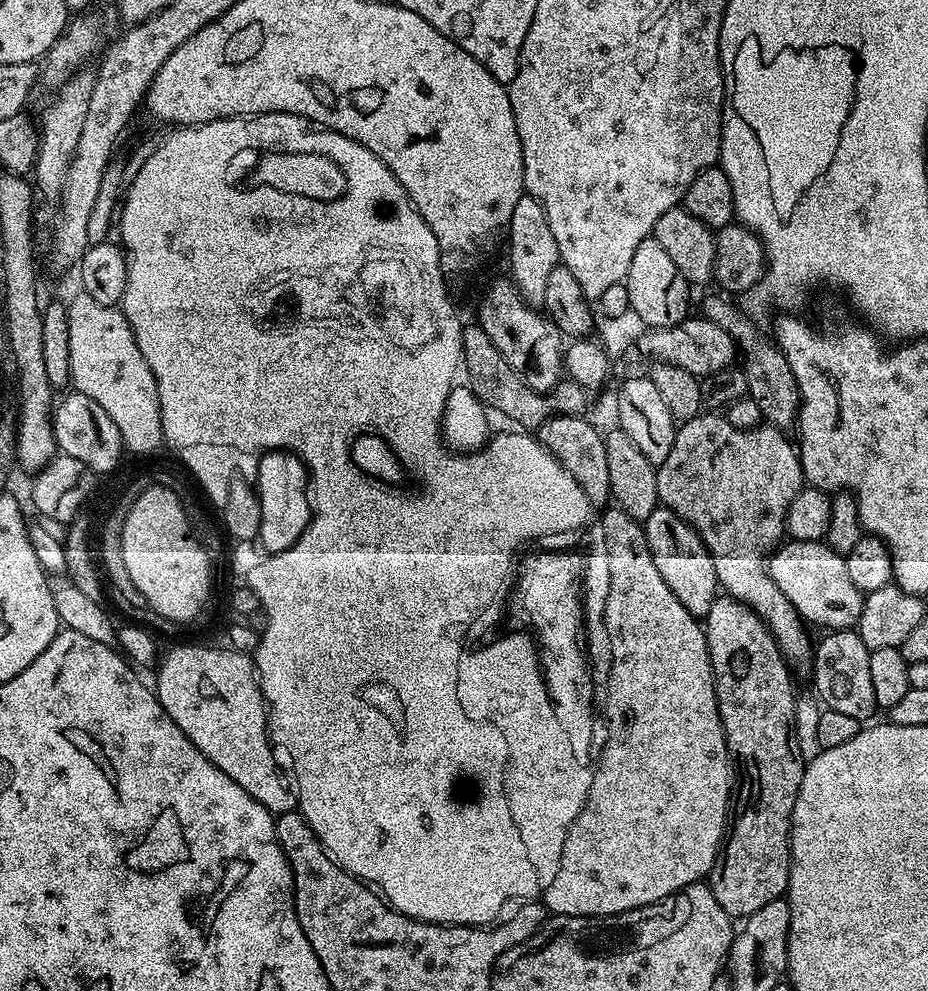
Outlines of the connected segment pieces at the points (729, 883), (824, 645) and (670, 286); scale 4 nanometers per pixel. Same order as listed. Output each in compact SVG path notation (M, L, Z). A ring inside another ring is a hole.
M727 594L717 595L715 602L710 606L707 616L703 617L702 627L708 653L710 654L710 662L712 663L712 673L714 674L714 682L716 683L716 701L718 702L718 710L722 718L724 737L728 743L728 754L729 757L734 758L734 795L730 800L730 823L727 825L724 843L720 849L720 853L716 856L716 861L710 873L710 887L714 898L718 898L718 906L722 906L722 910L726 910L728 916L733 918L747 918L758 910L762 910L762 906L781 899L788 890L790 862L792 861L792 845L790 843L792 811L794 810L794 802L798 798L798 786L802 786L805 765L805 761L801 759L800 752L796 747L796 736L793 732L798 692L792 689L792 676L788 673L790 665L784 659L784 655L780 653L780 648L776 645L776 640L772 636L772 632L764 625L764 619L754 610L750 610L750 606L738 602L733 596Z
M832 630L824 636L814 648L810 661L812 684L816 687L815 695L824 708L839 710L861 722L868 722L877 715L874 685L870 678L870 651L862 642L856 630Z
M651 238L638 242L638 250L634 250L634 259L630 261L630 270L626 281L630 294L630 309L641 320L648 324L649 329L672 328L683 320L689 319L688 291L690 285L686 278L674 266L670 254L658 246L658 242Z

